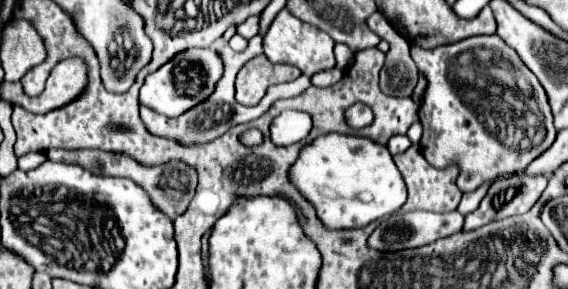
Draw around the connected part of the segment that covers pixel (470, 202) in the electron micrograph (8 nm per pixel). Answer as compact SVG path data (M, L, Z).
M489 183L487 185L483 185L481 189L477 189L477 191L473 191L473 193L465 193L463 195L463 199L461 199L461 203L459 203L459 207L457 207L457 211L461 213L461 215L467 215L467 213L471 213L471 211L475 211L477 207L479 207L479 203L481 203L481 199L483 199L483 195L485 195L485 191L487 191L487 187L489 187Z

